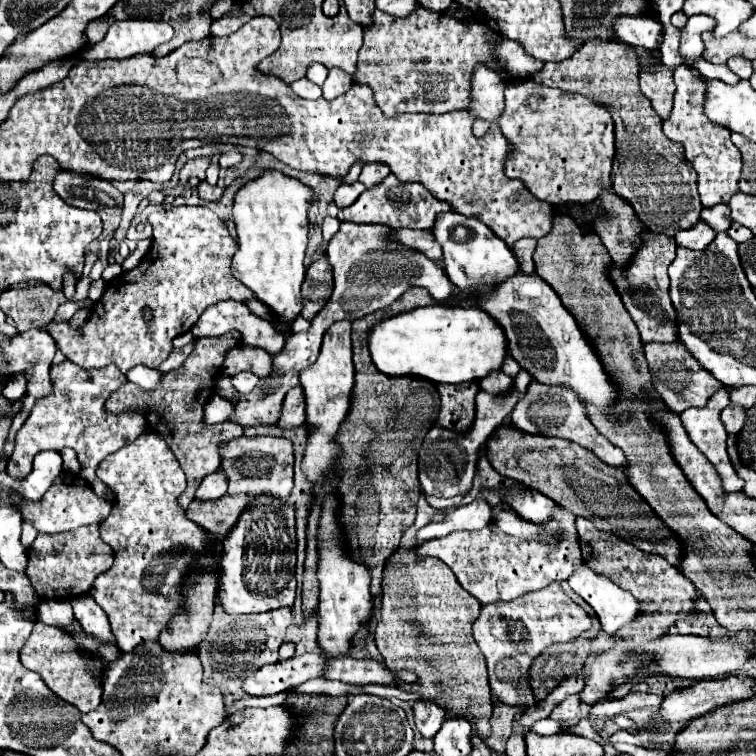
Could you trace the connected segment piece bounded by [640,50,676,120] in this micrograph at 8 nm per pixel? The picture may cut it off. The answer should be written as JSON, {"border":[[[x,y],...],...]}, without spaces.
{"border":[[[652,50],[652,56],[656,58],[656,64],[640,72],[640,88],[644,90],[644,96],[652,102],[652,108],[656,110],[656,114],[662,120],[666,120],[672,112],[672,98],[674,98],[676,86],[672,80],[672,68],[660,62],[660,56],[662,56],[660,50]]]}

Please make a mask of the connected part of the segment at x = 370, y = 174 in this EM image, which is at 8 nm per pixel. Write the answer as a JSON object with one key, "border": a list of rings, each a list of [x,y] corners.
{"border":[[[372,162],[372,164],[366,164],[362,168],[362,174],[360,174],[360,182],[366,186],[366,188],[372,188],[376,186],[382,178],[386,178],[390,174],[390,168],[386,164],[380,164],[380,162]]]}

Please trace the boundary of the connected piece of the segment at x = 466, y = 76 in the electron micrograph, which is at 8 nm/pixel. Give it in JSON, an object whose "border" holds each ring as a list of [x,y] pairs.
{"border":[[[416,6],[414,12],[406,18],[394,18],[380,10],[374,10],[372,26],[364,26],[362,47],[352,80],[354,84],[367,84],[374,90],[374,100],[378,108],[384,112],[384,116],[388,118],[404,114],[404,112],[444,114],[444,112],[454,112],[454,110],[468,110],[472,102],[470,80],[472,80],[472,72],[476,64],[486,64],[488,68],[496,70],[504,82],[528,80],[544,68],[544,62],[532,58],[518,40],[504,38],[480,22],[458,20],[454,16],[434,12],[422,6]]]}

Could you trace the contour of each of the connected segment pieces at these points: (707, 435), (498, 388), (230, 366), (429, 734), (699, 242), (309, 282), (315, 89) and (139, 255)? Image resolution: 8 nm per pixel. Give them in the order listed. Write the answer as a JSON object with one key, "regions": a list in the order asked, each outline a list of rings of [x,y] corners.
{"regions":[[[[720,388],[710,400],[706,406],[702,408],[686,408],[682,414],[680,414],[680,420],[682,420],[682,426],[688,434],[688,438],[692,440],[692,444],[708,458],[708,462],[716,468],[720,480],[722,480],[722,490],[724,492],[742,492],[744,490],[744,480],[738,478],[736,470],[732,468],[730,464],[730,458],[728,458],[728,452],[726,452],[726,434],[724,434],[724,426],[720,426],[720,410],[724,406],[728,406],[730,398],[728,398],[728,388]]],[[[494,370],[492,374],[488,374],[486,378],[482,378],[478,382],[478,386],[486,392],[492,392],[492,394],[502,394],[504,390],[508,390],[508,386],[512,386],[512,378],[506,376],[502,370]]],[[[240,342],[232,350],[228,350],[222,370],[228,376],[248,370],[248,372],[256,374],[258,378],[266,378],[272,370],[272,356],[268,356],[264,350],[260,350],[256,346],[248,346],[248,344]]],[[[430,700],[414,702],[412,708],[414,708],[414,720],[416,720],[418,730],[426,738],[434,738],[434,734],[440,730],[440,726],[446,718],[446,710],[442,706],[438,706],[436,702],[430,702]]],[[[698,222],[696,226],[692,226],[692,228],[688,228],[688,230],[680,230],[680,232],[674,236],[674,240],[676,240],[678,246],[682,246],[682,248],[692,248],[692,250],[702,250],[702,248],[706,248],[706,246],[712,242],[712,238],[716,238],[716,232],[714,232],[712,228],[708,228],[708,226],[704,226],[702,222]]],[[[322,256],[316,262],[312,262],[310,268],[306,270],[306,280],[302,286],[302,294],[304,294],[302,316],[306,320],[312,320],[314,314],[328,302],[332,288],[334,288],[332,268],[328,264],[328,258]]],[[[306,78],[296,80],[296,82],[292,84],[292,90],[294,90],[300,98],[308,98],[308,100],[316,100],[316,98],[320,98],[320,96],[322,96],[320,86],[312,84],[312,82],[310,82],[310,80],[306,80]]],[[[148,236],[148,238],[144,238],[144,240],[140,240],[138,244],[136,244],[136,250],[122,262],[122,270],[132,270],[146,254],[148,254],[148,250],[150,250],[150,246],[152,246],[152,236]]]]}

